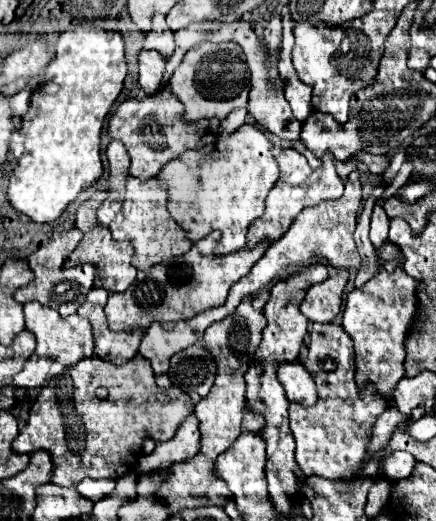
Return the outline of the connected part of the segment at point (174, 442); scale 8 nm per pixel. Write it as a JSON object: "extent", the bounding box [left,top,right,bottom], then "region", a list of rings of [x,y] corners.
{"extent":[138,416,200,472],"region":[[[188,416],[176,432],[176,436],[164,444],[158,444],[152,454],[142,456],[138,460],[138,470],[152,472],[160,468],[168,468],[174,462],[186,462],[190,460],[200,448],[200,432],[198,432],[198,420],[196,416]]]}

